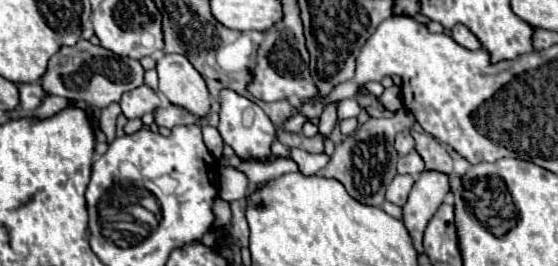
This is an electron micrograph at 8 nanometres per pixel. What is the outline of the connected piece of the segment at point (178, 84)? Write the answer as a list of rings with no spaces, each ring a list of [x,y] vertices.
[[[167,53],[157,59],[155,69],[159,75],[159,91],[173,105],[181,105],[197,117],[207,117],[211,107],[207,85],[185,55]]]

